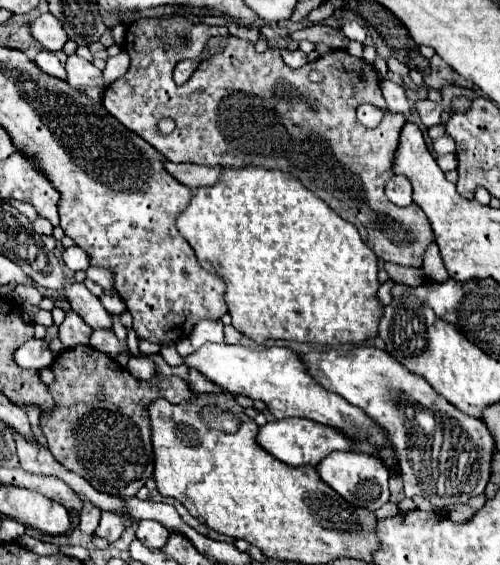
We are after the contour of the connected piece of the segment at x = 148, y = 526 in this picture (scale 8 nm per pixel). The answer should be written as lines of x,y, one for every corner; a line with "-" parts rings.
141,520
137,526
137,538
147,548
163,548
169,538
169,530
155,520

